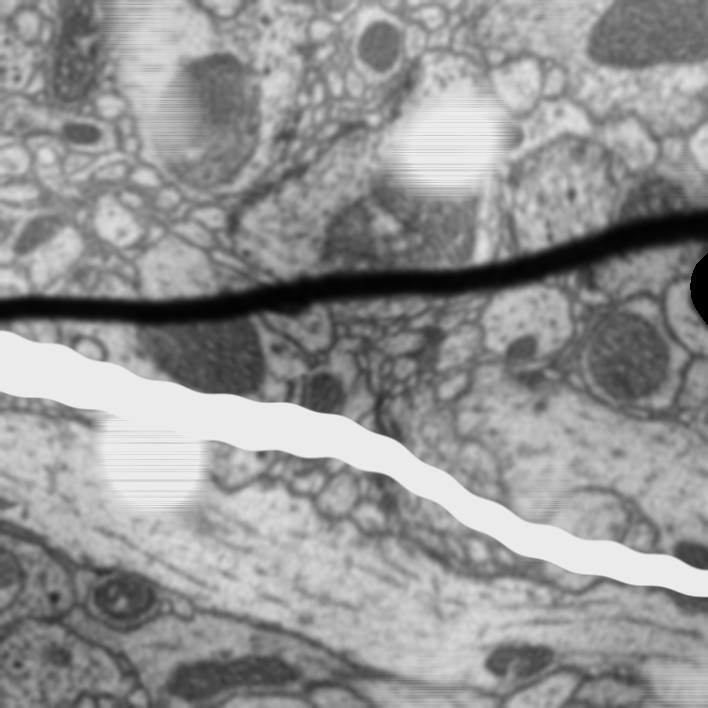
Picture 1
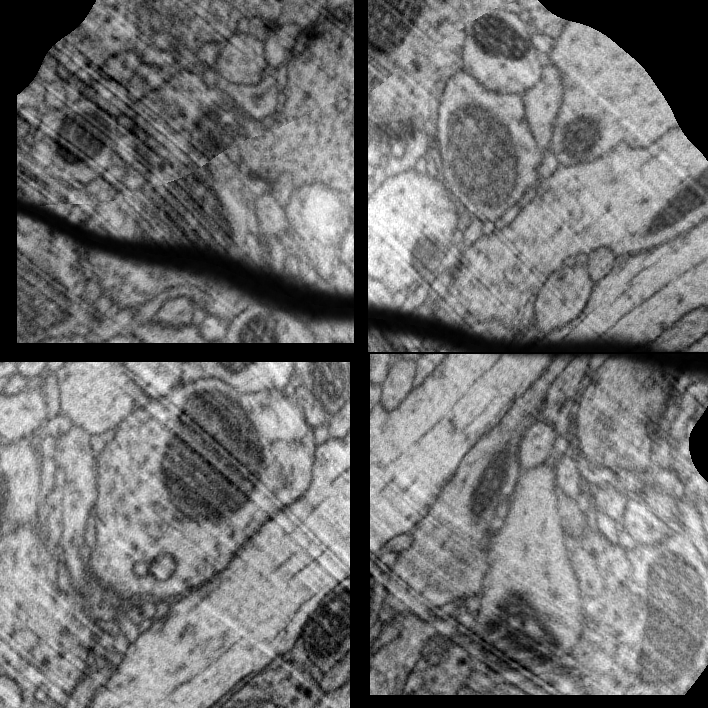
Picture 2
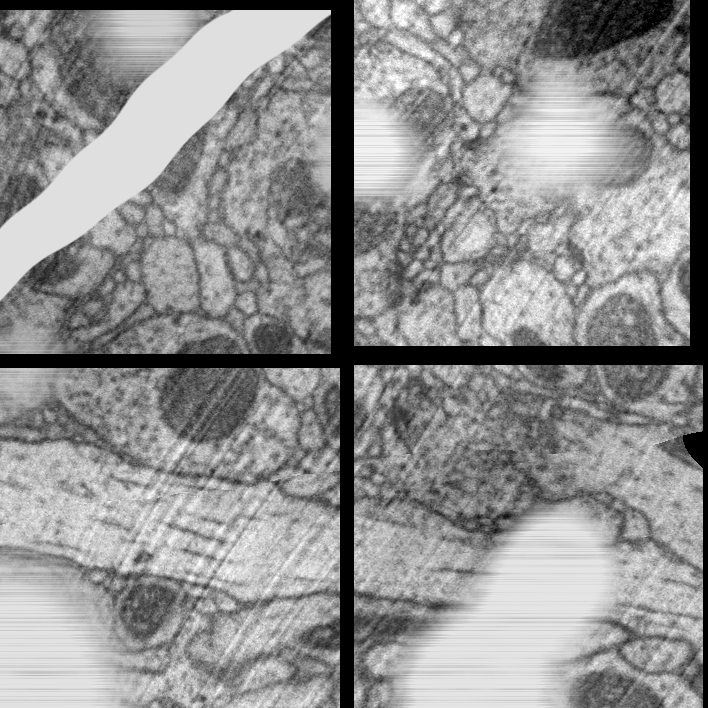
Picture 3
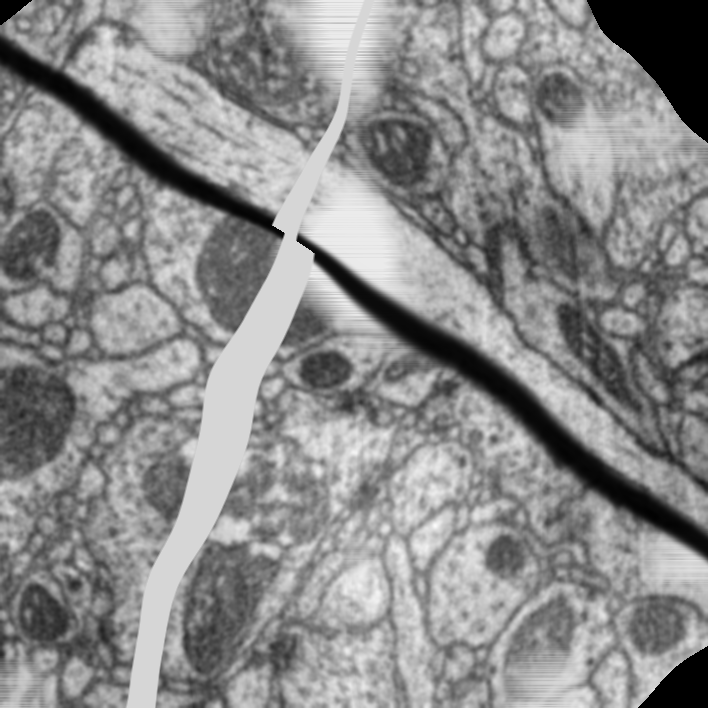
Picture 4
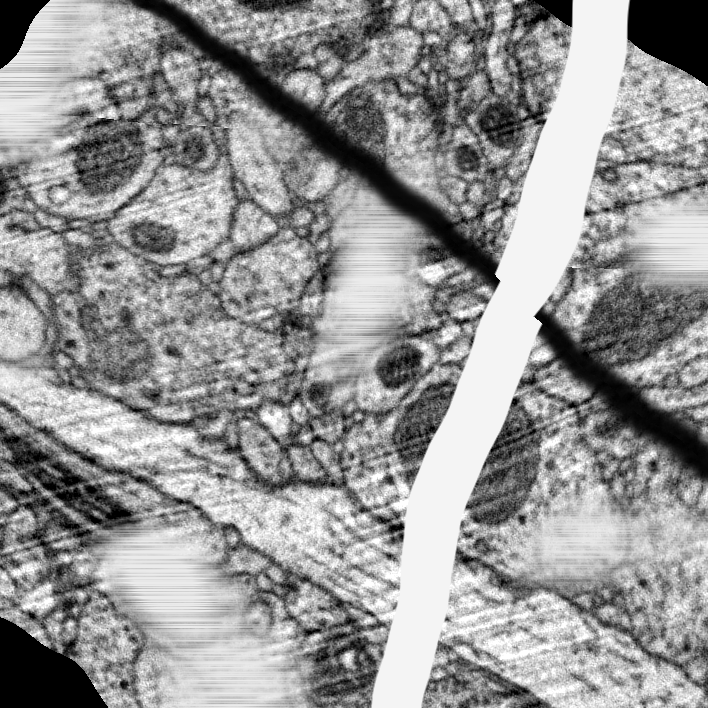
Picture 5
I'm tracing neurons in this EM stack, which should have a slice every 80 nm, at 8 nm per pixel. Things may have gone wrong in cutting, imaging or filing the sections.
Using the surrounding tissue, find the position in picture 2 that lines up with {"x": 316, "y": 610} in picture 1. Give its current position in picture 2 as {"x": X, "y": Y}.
{"x": 457, "y": 434}

